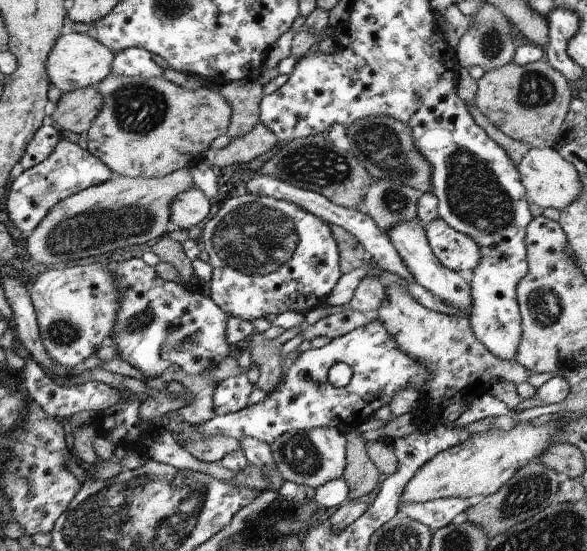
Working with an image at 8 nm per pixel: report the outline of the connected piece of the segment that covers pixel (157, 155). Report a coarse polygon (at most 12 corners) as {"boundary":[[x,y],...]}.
{"boundary":[[113,76],[86,149],[113,175],[159,178],[225,135],[208,85]]}

